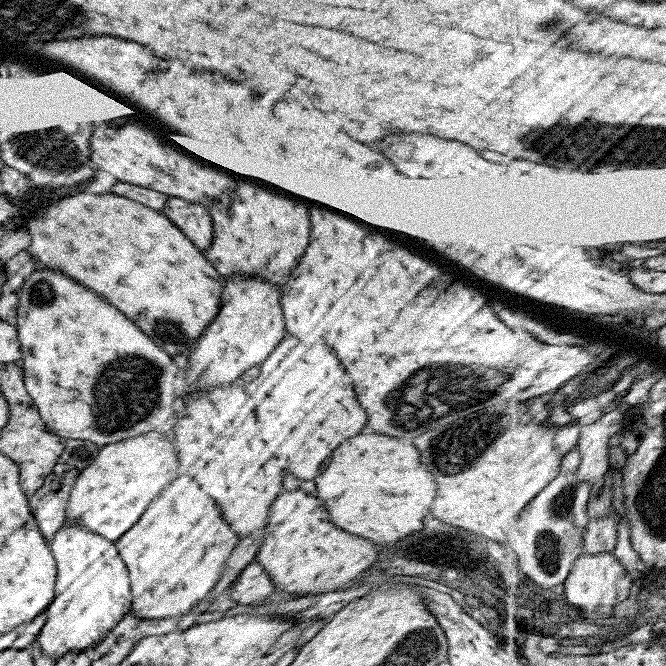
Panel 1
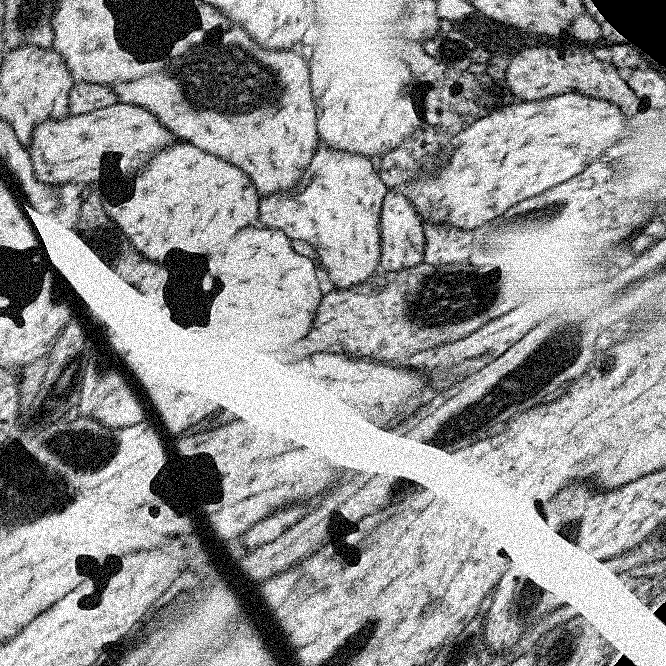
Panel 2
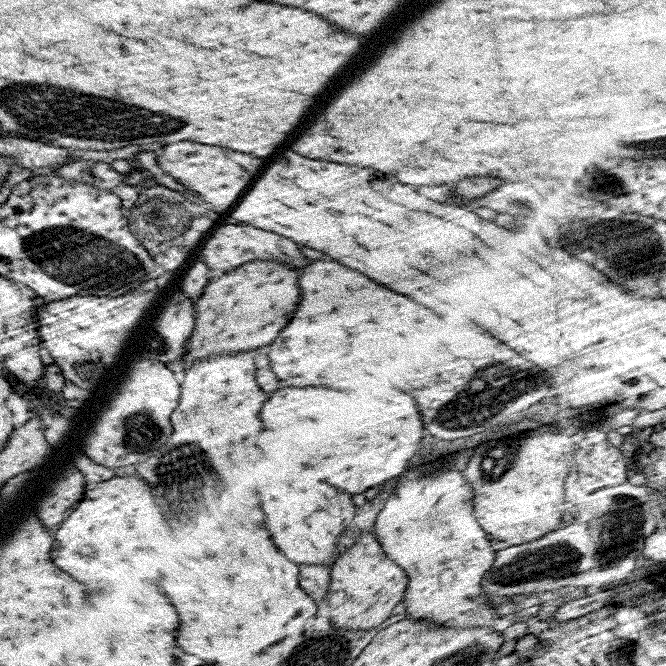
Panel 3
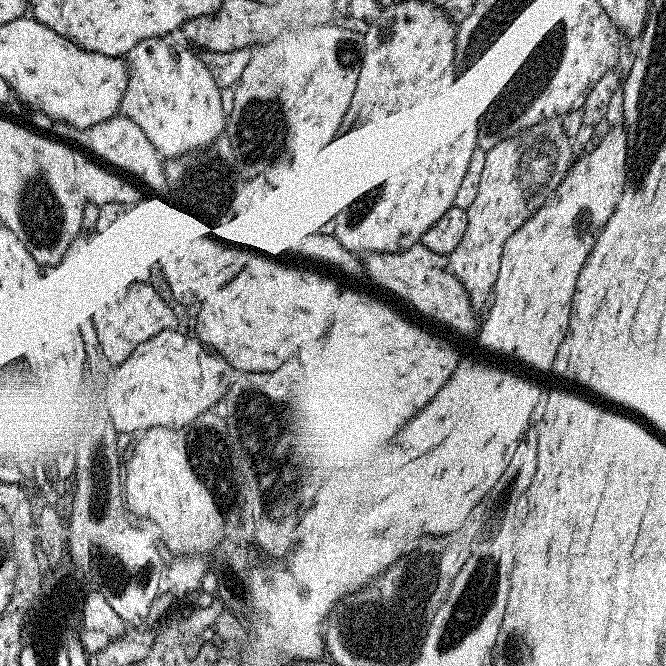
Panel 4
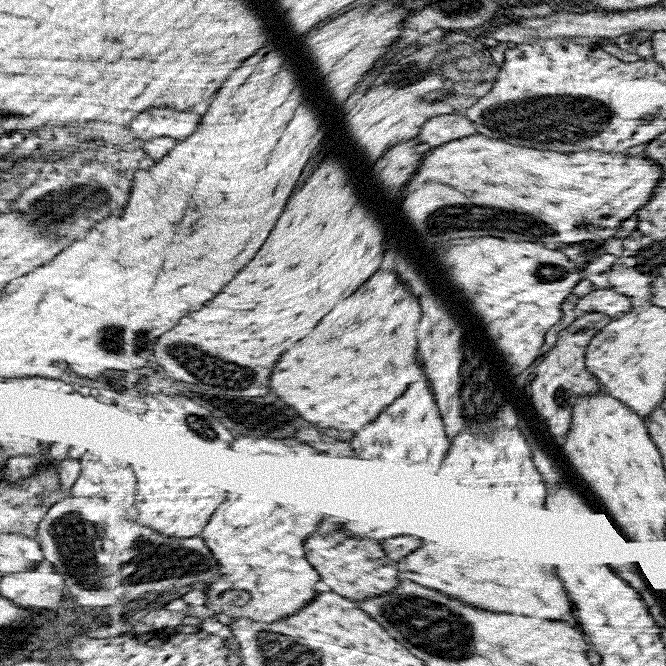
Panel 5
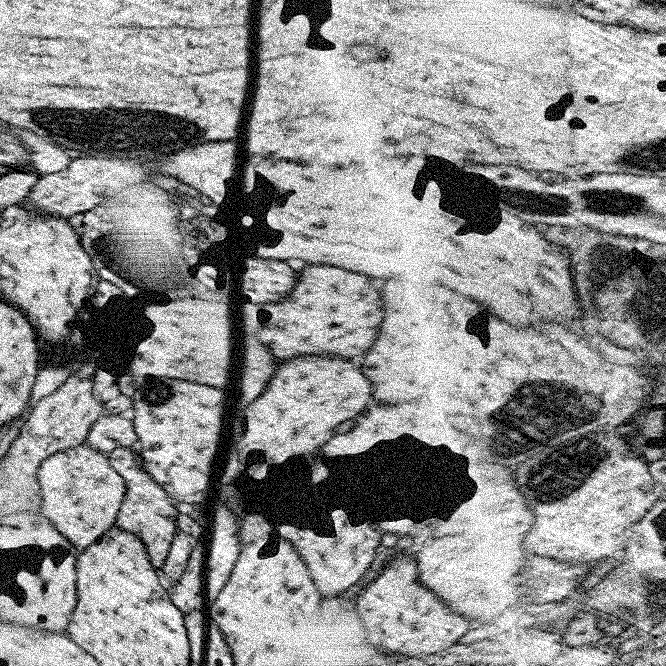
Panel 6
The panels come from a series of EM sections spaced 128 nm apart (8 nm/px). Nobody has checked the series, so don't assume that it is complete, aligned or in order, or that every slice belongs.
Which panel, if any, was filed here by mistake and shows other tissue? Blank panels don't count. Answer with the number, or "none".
none

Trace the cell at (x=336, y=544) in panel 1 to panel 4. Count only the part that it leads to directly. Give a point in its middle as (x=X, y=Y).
(x=124, y=310)

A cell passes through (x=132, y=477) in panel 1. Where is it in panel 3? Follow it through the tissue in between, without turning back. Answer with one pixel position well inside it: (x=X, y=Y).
(x=118, y=528)

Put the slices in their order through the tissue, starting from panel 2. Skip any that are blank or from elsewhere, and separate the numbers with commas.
2, 5, 3, 4, 6, 1

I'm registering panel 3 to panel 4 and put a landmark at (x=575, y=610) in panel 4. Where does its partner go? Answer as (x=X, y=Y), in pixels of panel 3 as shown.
(x=570, y=96)

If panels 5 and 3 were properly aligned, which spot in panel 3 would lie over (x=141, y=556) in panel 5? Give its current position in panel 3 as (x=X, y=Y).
(x=563, y=553)

